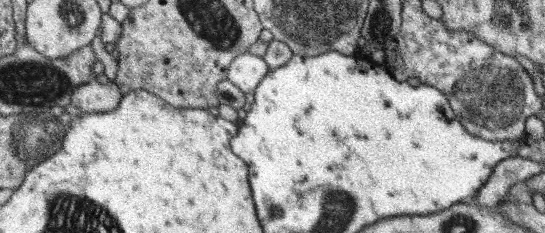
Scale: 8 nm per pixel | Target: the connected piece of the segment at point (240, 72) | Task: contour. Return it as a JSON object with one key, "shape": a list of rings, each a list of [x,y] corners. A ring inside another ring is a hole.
{"shape":[[[247,52],[236,56],[227,72],[227,80],[236,85],[243,93],[248,94],[248,92],[255,91],[269,71],[263,56],[253,56]]]}

